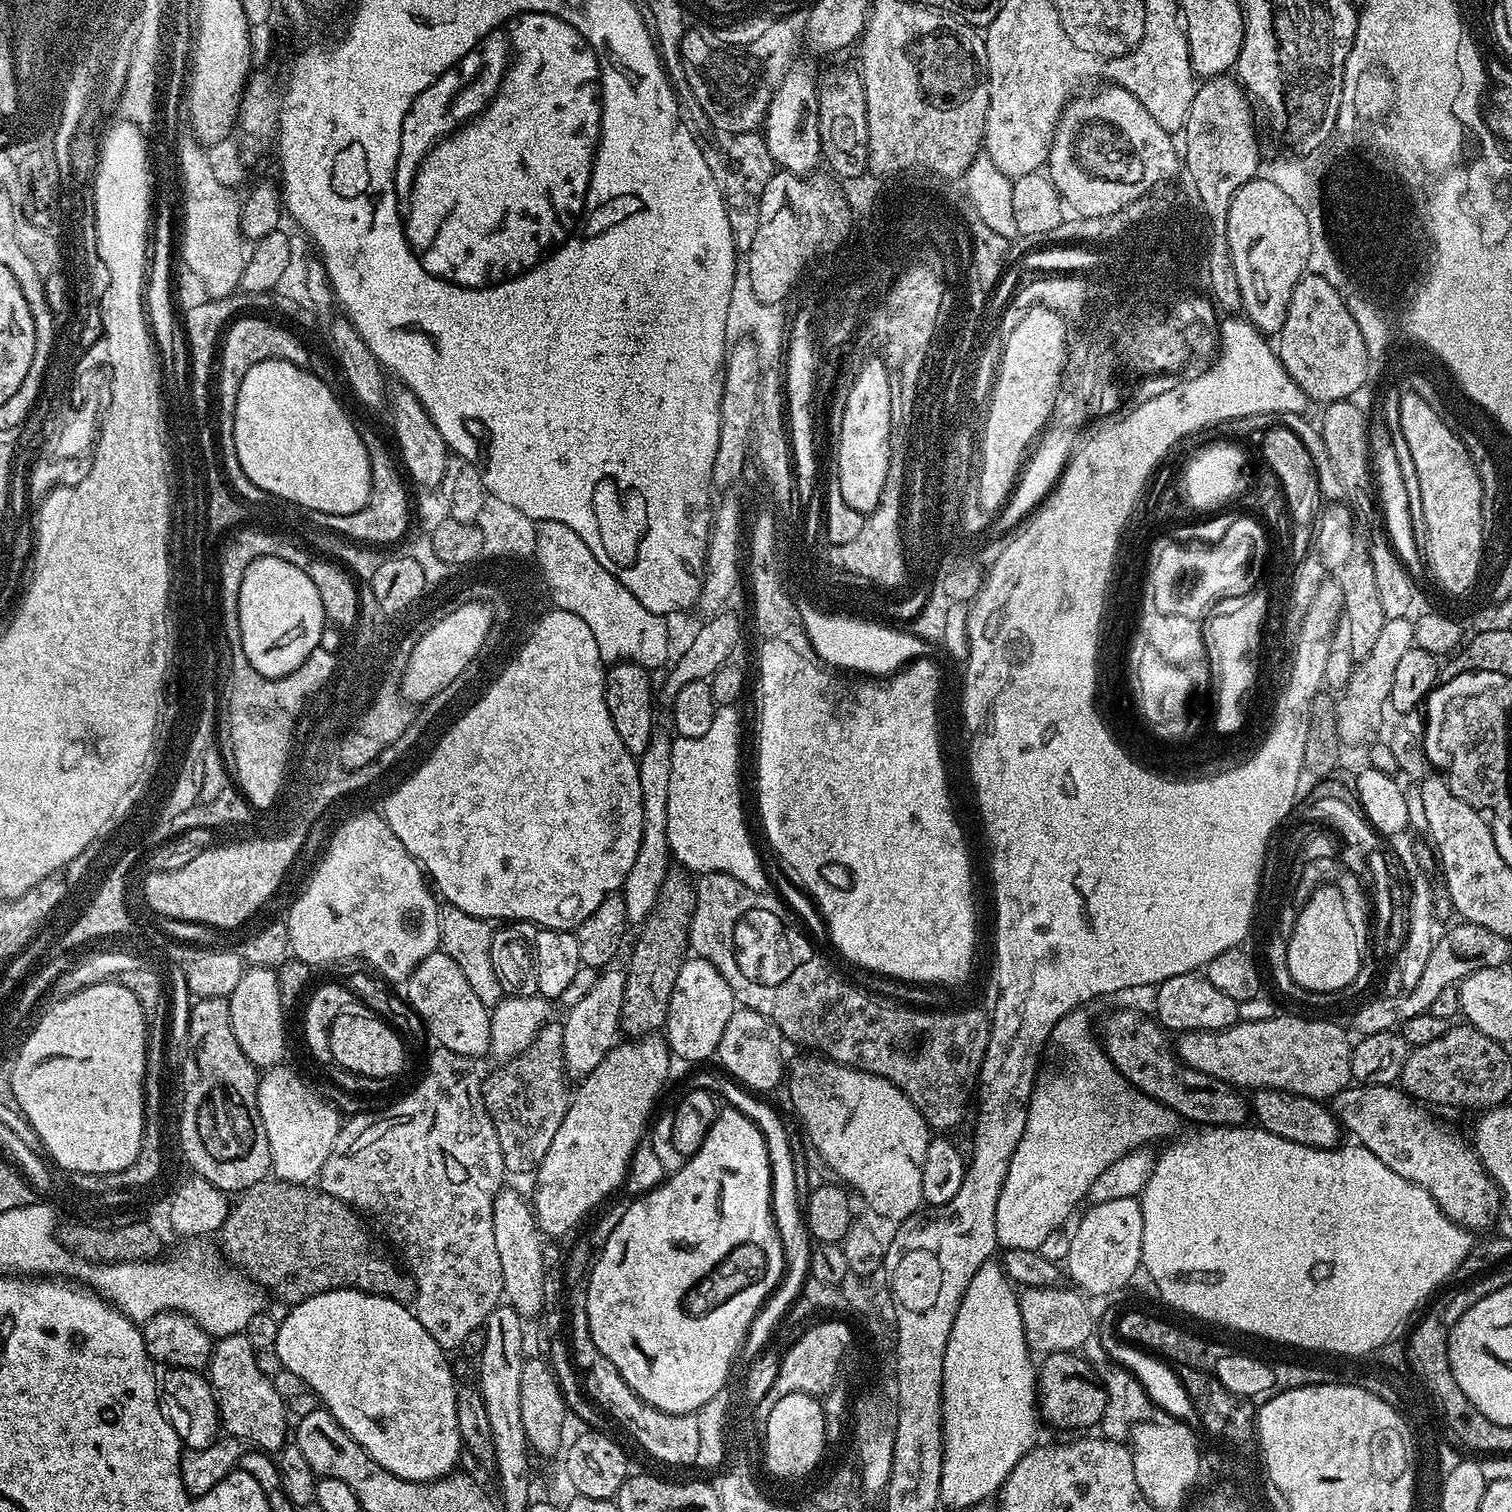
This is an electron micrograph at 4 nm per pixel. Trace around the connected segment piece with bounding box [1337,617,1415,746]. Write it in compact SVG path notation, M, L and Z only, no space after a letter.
M1409 617L1384 621L1382 631L1378 634L1378 639L1374 642L1373 649L1370 650L1370 654L1366 659L1357 663L1347 686L1343 689L1337 701L1337 717L1340 719L1340 732L1342 732L1342 736L1346 740L1355 740L1359 746L1364 746L1371 743L1377 737L1376 732L1380 728L1384 708L1386 712L1386 707L1389 703L1389 694L1390 688L1393 686L1395 667L1398 666L1399 659L1414 645L1414 625Z

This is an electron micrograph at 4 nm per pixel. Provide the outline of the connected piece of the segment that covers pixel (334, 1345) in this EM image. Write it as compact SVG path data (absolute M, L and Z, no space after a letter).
M329 1288L316 1293L315 1296L305 1296L302 1303L291 1305L288 1311L292 1312L285 1314L284 1321L276 1332L276 1356L280 1359L281 1366L290 1375L297 1376L304 1383L301 1385L317 1396L321 1405L327 1408L330 1414L334 1414L342 1430L346 1430L346 1434L350 1434L350 1438L354 1438L354 1442L358 1442L358 1446L362 1446L362 1450L366 1450L366 1454L370 1454L370 1458L374 1458L378 1466L390 1470L390 1474L403 1480L426 1484L430 1480L440 1480L459 1465L456 1463L460 1460L460 1452L462 1456L462 1445L456 1409L458 1380L450 1360L448 1364L447 1358L444 1357L447 1356L445 1349L440 1348L438 1342L434 1342L434 1338L430 1338L430 1334L422 1326L422 1322L418 1322L415 1311L409 1305L399 1304L390 1298L359 1292L357 1288Z

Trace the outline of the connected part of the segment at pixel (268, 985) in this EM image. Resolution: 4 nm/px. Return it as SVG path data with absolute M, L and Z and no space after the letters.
M249 967L242 974L234 994L227 997L230 1006L230 1022L234 1026L234 1038L242 1046L242 1054L250 1058L257 1069L275 1068L284 1056L284 1012L286 1006L280 1001L276 973L271 968Z

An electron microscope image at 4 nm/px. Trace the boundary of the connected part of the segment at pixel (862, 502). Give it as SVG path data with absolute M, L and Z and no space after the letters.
M883 359L868 360L853 378L844 400L834 477L841 488L842 498L861 514L874 512L882 494L882 484L887 480L892 412L890 369Z

